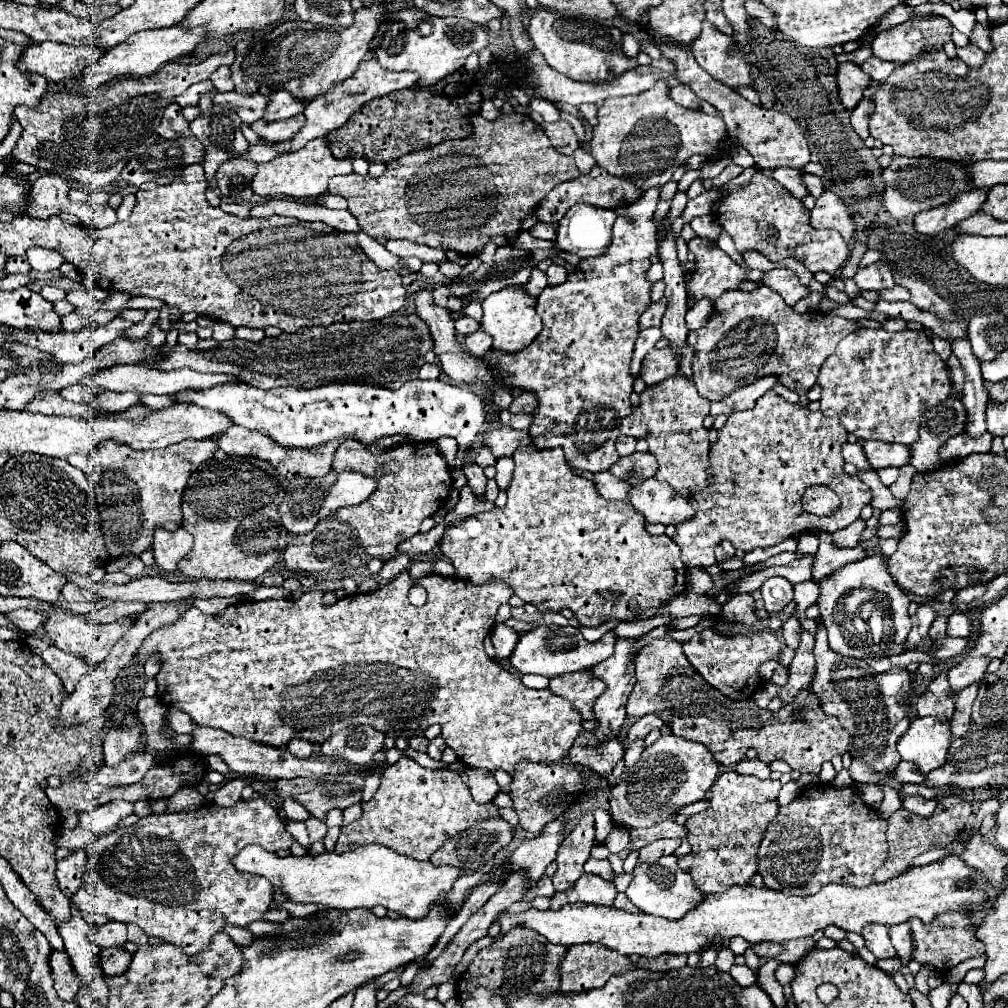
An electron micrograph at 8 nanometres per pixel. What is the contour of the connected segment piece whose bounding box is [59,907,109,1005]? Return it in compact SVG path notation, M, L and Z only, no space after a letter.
M71 909L71 919L63 925L59 925L59 935L65 941L65 951L71 957L71 963L75 967L75 973L81 977L81 989L91 989L95 995L99 995L99 1003L107 1003L107 983L103 969L99 965L99 947L91 941L93 927L85 923L85 919L77 913L77 909Z

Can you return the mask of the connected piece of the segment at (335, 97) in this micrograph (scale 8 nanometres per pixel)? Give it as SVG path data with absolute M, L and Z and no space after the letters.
M373 51L367 53L369 57L363 57L363 61L359 63L359 69L345 81L341 81L339 85L333 85L331 89L327 89L327 93L315 97L315 101L311 101L305 109L305 123L303 123L303 129L299 129L299 133L291 139L291 141L279 141L275 145L269 145L269 143L253 143L249 145L249 151L243 153L241 157L243 159L249 159L257 165L265 163L265 161L271 161L273 157L277 155L283 155L283 153L295 153L297 149L301 149L307 141L311 139L317 139L317 137L325 137L329 131L333 129L339 129L357 109L361 109L367 101L375 99L375 97L383 97L383 95L389 95L393 91L399 91L399 89L405 89L405 87L411 87L415 85L415 81L419 81L419 75L417 73L411 73L411 71L403 71L403 73L395 73L395 71L387 71L379 65L377 57Z

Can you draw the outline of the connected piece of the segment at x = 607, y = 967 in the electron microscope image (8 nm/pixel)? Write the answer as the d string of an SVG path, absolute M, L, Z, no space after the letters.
M603 945L569 947L561 965L561 991L581 993L603 987L611 975L633 969L629 957L621 957Z

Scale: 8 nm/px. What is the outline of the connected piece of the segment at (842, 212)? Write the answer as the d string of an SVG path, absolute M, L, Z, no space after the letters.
M827 189L817 199L815 209L811 211L811 225L815 229L835 229L847 243L853 239L855 233L855 227L851 225L849 207Z

